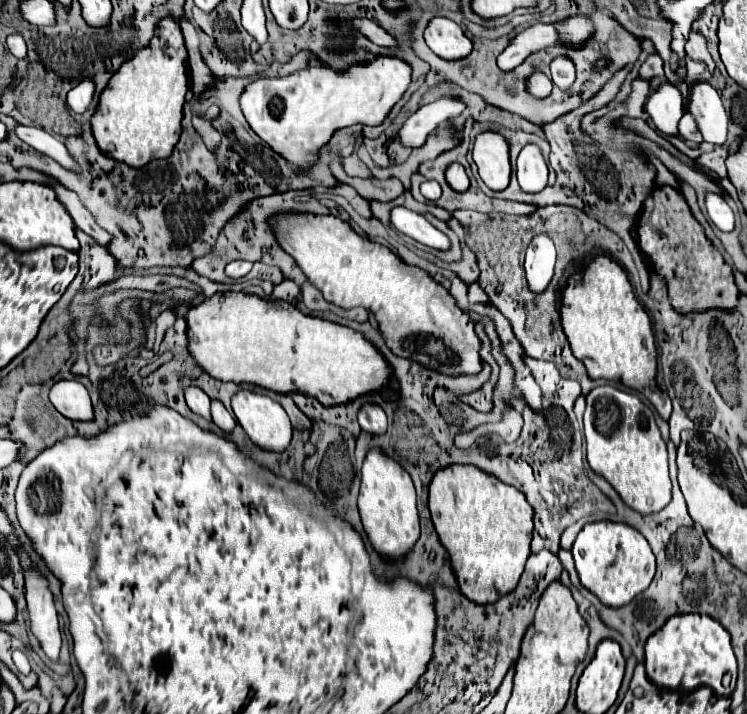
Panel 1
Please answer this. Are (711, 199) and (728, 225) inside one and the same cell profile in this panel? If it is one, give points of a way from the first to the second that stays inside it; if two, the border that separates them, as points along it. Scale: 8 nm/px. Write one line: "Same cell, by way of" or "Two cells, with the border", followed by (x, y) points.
Same cell, by way of (721, 212)

